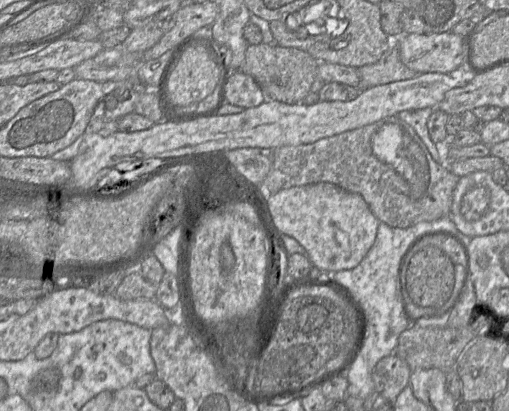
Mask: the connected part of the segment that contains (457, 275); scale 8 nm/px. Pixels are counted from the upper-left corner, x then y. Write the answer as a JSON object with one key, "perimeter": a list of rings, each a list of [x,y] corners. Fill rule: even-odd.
{"perimeter":[[[426,234],[417,239],[400,264],[404,310],[413,319],[440,316],[457,301],[468,276],[466,257],[460,245],[444,234]]]}

